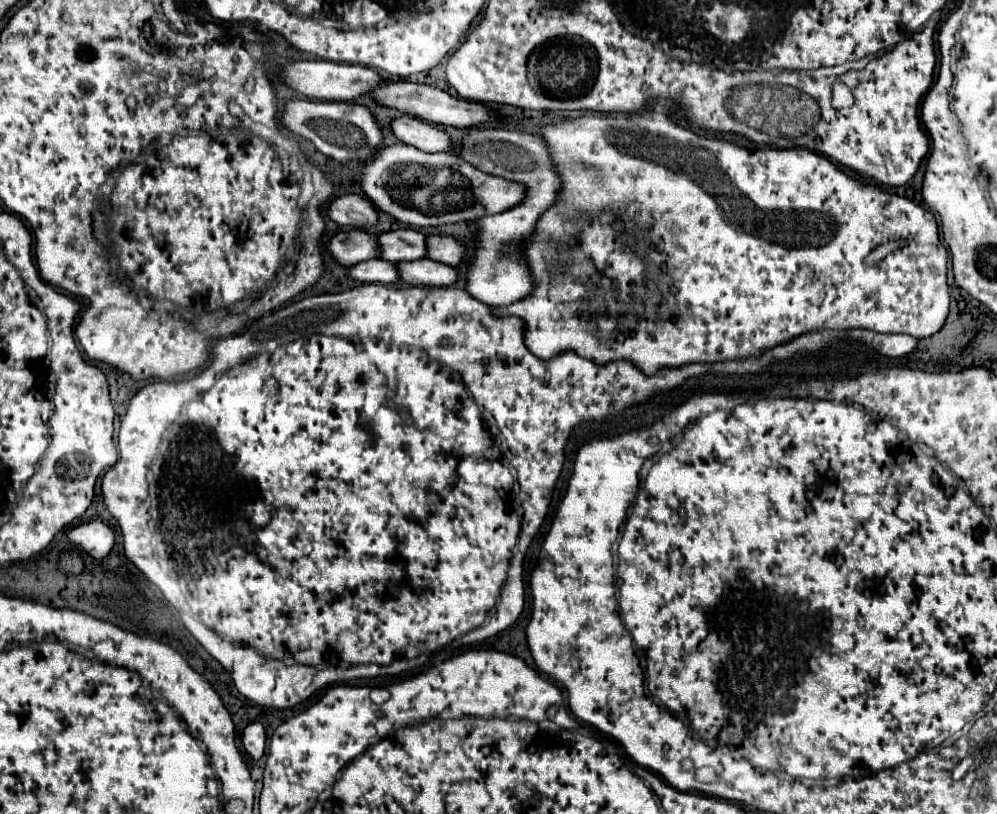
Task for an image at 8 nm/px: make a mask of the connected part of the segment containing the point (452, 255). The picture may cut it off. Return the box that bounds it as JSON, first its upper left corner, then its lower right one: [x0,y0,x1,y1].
[426,235,464,267]

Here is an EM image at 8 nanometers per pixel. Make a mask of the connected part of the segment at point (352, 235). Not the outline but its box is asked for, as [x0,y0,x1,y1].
[328,229,378,267]

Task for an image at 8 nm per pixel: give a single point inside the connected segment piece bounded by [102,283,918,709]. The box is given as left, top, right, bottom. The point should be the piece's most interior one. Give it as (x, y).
(260, 544)

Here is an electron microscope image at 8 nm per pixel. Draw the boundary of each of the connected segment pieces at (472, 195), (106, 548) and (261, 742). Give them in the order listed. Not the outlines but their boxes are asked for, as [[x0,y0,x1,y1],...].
[[362,145,526,227],[68,521,114,559],[242,723,266,759]]

